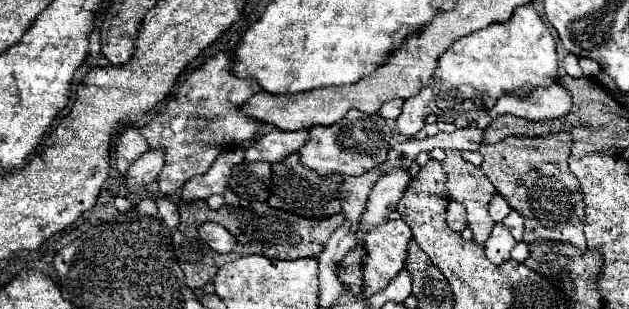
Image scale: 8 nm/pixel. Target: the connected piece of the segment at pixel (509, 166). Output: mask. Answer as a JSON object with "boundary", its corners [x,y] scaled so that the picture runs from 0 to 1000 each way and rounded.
{"boundary":[[[889,424],[866,443],[806,443],[787,469],[762,476],[771,573],[797,631],[803,631],[809,663],[835,702],[831,780],[838,793],[847,793],[851,780],[895,780],[914,793],[914,806],[924,806],[927,819],[933,812],[927,754],[927,618],[901,534],[908,469],[908,437]]]}

